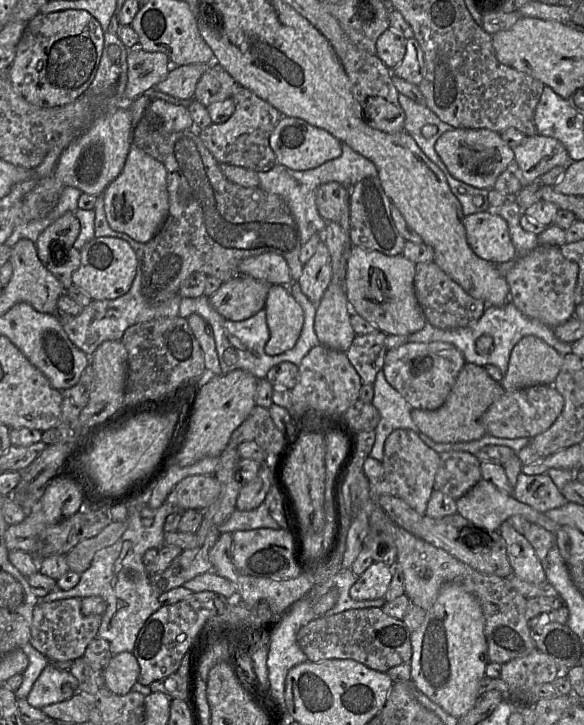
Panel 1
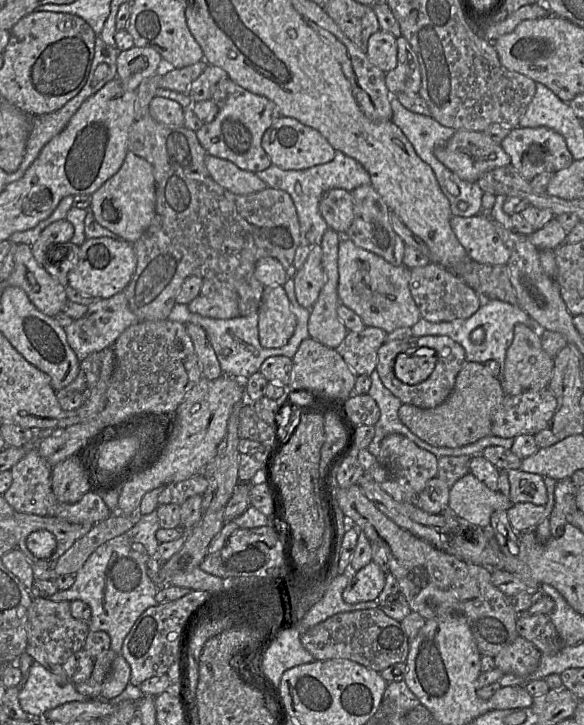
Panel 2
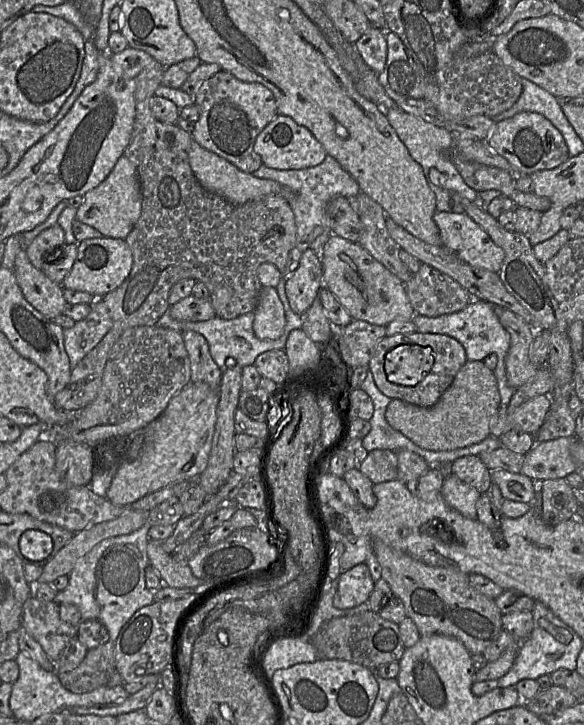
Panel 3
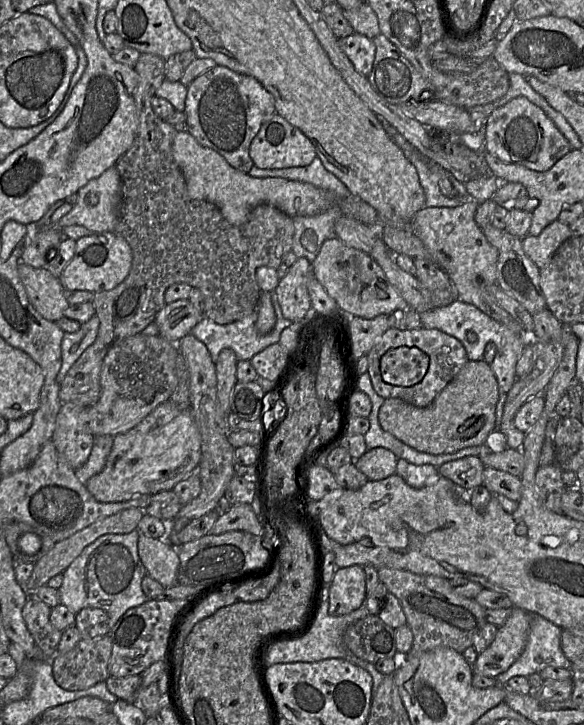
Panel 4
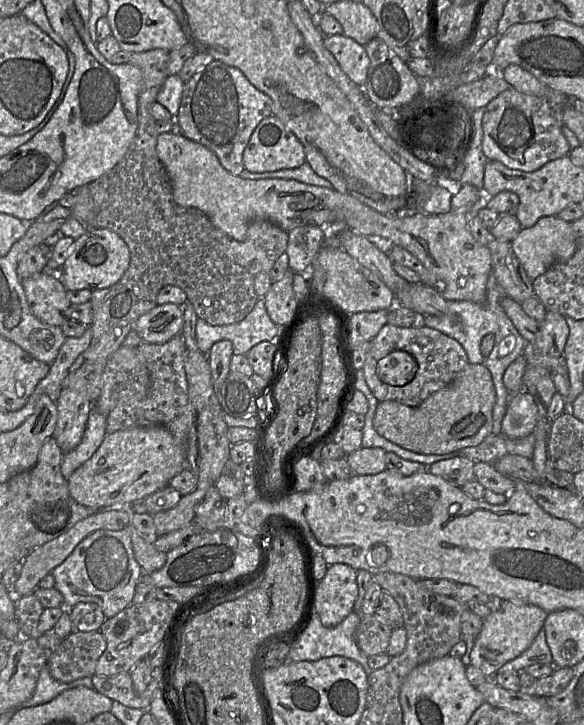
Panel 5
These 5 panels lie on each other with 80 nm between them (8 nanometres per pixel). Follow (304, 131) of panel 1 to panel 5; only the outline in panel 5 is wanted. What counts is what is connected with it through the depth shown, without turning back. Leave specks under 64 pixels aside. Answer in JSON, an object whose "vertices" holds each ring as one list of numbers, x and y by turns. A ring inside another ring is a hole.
{"vertices":[[273,114,257,125,243,152,244,167,250,172,297,168,305,162,303,144]]}

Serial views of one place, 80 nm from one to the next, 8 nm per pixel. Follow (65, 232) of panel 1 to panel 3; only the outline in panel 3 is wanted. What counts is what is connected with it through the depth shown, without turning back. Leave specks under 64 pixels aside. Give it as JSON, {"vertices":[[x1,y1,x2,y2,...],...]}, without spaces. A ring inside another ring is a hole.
{"vertices":[[57,223,43,230,35,239,25,247,27,255,33,266,42,270,43,263,54,259,56,249,65,243,65,232]]}

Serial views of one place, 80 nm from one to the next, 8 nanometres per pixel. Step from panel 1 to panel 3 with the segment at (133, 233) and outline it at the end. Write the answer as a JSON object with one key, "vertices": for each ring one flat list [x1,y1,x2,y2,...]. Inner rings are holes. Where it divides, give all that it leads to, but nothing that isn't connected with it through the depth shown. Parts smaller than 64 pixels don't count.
{"vertices":[[121,156,106,179,84,195,83,203,77,208,75,219,87,224,103,236,126,239,142,212,142,193,135,165]]}

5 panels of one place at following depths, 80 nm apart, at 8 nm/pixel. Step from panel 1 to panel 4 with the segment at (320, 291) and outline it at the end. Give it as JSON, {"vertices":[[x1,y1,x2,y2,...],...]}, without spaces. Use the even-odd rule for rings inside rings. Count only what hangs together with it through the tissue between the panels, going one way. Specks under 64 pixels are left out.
{"vertices":[[300,257,280,279,273,292,285,319,300,321,311,309,308,282,312,278,312,263,307,258]]}

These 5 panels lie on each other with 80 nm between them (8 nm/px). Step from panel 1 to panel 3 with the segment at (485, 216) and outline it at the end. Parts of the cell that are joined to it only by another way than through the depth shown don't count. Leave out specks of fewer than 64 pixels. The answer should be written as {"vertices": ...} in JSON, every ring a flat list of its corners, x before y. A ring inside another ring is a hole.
{"vertices":[[436,210,433,220,440,233,442,246,454,252,461,260,471,266,498,273,501,269,505,253,490,236,465,212,445,212]]}

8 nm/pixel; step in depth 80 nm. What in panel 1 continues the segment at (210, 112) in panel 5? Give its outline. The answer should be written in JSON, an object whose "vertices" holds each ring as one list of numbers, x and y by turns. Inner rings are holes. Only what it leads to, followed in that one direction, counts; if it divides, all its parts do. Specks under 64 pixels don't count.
{"vertices":[[237,86,231,96,235,103,233,115,224,123,212,124,199,132,205,147,219,164,230,164,253,170,267,172,277,165,277,159,269,139,282,114,271,104,250,90]]}

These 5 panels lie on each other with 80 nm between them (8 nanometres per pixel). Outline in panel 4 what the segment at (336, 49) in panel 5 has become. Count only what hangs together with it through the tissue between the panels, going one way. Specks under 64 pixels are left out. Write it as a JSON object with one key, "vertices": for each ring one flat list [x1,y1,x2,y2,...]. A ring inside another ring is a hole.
{"vertices":[[354,32,340,39,340,45,357,72,369,77,373,69,376,52,373,39]]}

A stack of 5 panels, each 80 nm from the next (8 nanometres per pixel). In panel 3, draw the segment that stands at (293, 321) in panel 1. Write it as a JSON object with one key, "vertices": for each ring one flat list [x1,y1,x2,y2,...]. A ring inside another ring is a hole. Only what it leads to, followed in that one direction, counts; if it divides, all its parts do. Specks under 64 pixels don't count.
{"vertices":[[262,287,254,310,253,331,260,340,276,340,282,335,286,317,276,287]]}

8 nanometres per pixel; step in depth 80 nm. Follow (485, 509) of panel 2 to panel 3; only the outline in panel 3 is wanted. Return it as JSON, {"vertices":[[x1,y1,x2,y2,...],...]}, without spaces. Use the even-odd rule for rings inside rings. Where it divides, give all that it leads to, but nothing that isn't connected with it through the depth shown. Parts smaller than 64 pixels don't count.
{"vertices":[[455,475,445,477,441,494,446,503,464,517,477,519,476,502,481,493]]}

